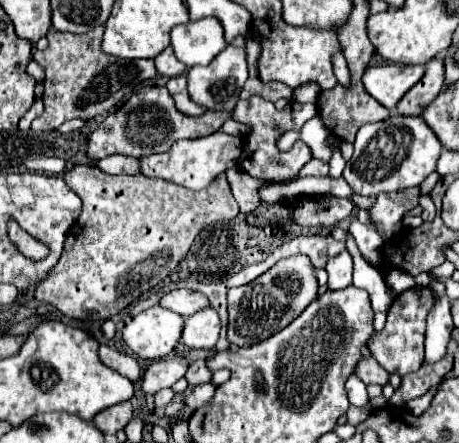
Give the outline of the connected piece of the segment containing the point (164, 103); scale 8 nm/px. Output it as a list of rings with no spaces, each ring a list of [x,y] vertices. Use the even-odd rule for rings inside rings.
[[[144,86],[140,92],[132,94],[126,104],[122,104],[116,112],[108,114],[106,120],[90,134],[88,138],[88,154],[92,158],[106,158],[112,154],[136,156],[144,158],[158,152],[168,152],[170,146],[180,138],[200,138],[214,134],[222,128],[222,124],[232,114],[200,114],[186,116],[176,110],[174,100],[166,86]]]

